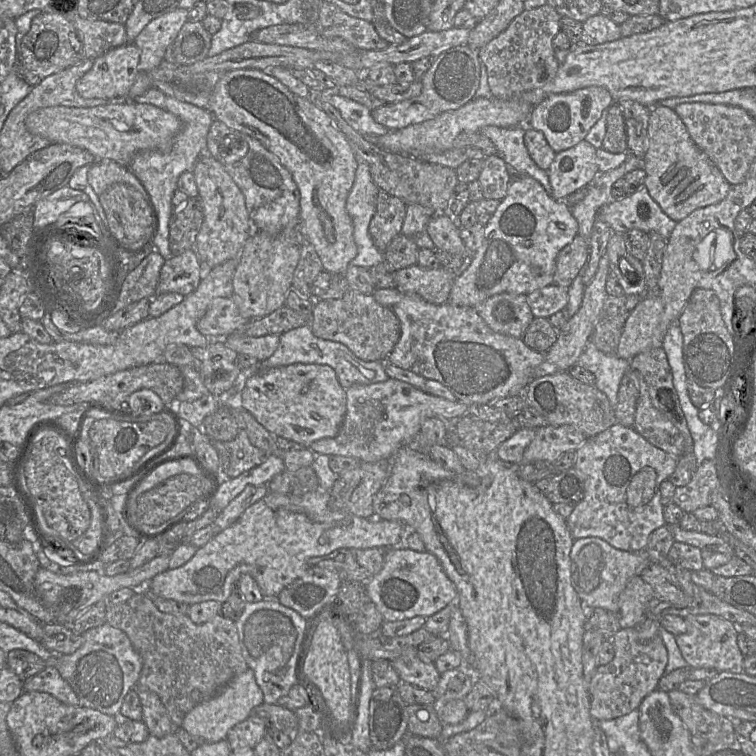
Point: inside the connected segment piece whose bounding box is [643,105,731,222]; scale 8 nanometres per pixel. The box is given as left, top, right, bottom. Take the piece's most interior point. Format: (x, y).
(680, 177)

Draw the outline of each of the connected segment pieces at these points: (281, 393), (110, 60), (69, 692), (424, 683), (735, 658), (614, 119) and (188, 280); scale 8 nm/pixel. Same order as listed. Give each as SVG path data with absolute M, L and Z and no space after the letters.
M297 363L270 368L251 376L238 396L238 405L250 412L274 436L309 448L317 440L338 434L347 410L347 396L330 366Z
M133 43L107 51L76 82L77 93L86 99L125 99L138 76L139 60L140 50Z
M52 664L24 681L23 692L33 691L48 693L65 705L79 706L77 695Z
M410 647L391 661L402 683L409 683L427 691L434 692L441 674L434 663L425 663L418 657L418 648Z
M714 614L685 617L687 631L676 636L684 660L692 669L716 669L732 673L744 672L744 655L738 646L739 629L732 622Z
M618 103L612 104L608 109L603 111L601 118L586 135L585 141L592 144L596 149L603 148L611 153L628 152L628 137L624 114Z
M189 249L165 260L156 294L175 292L187 296L198 288L201 279L202 262L195 249Z

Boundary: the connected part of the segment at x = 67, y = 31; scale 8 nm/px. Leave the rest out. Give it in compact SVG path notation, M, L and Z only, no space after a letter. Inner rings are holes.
M64 11L42 12L35 16L31 27L22 38L16 64L18 75L31 87L46 77L75 66L85 60L83 45L75 26L64 17Z

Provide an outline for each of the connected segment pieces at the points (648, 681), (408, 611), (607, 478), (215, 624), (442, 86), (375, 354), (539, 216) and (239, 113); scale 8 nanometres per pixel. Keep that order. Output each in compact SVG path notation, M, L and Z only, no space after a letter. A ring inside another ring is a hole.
M637 627L622 628L610 641L615 649L614 659L605 666L598 666L590 683L590 712L595 722L616 719L639 709L642 701L650 693L658 689L659 681L665 674L668 663L668 652L660 636L642 644L638 640Z
M393 547L388 549L381 571L366 583L367 594L385 621L416 616L431 617L457 600L458 591L439 560L430 552Z
M617 422L587 438L575 456L574 468L584 475L585 496L567 519L572 538L598 537L622 551L644 552L650 535L666 524L660 486L675 471L677 458L650 444L634 428ZM645 468L656 472L655 495L645 506L632 508L627 504L626 491L634 475Z
M136 592L124 603L108 603L105 620L128 636L142 661L136 687L148 689L159 696L174 727L181 727L188 712L198 704L213 698L231 680L249 668L242 655L236 623L222 614L203 624L195 624L186 614L161 612L145 592Z
M460 45L441 53L422 77L422 91L418 96L386 103L371 110L372 117L387 129L397 130L431 120L443 112L459 109L474 98L479 87L481 61L478 51L468 45Z
M348 290L340 299L316 300L311 315L313 334L347 346L364 361L386 361L401 335L400 320L389 307L380 305L373 294Z
M528 175L511 178L507 195L485 225L484 240L470 266L454 281L448 303L475 307L500 293L524 294L552 285L558 253L578 234L578 222L570 206L549 195Z
M230 70L222 73L213 90L209 110L215 119L228 127L257 138L291 173L300 192L298 232L303 242L309 242L318 254L324 271L344 274L357 255L353 222L346 210L346 201L354 184L358 161L344 134L326 112L308 99L290 91L269 70Z

